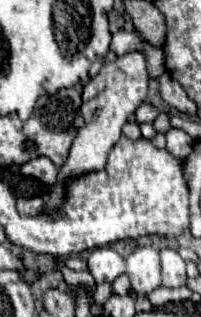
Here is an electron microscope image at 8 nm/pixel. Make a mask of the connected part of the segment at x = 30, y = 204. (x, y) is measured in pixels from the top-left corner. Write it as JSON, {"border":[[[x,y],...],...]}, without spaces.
{"border":[[[35,196],[35,198],[19,198],[17,200],[17,210],[21,216],[35,216],[43,210],[43,198]]]}

